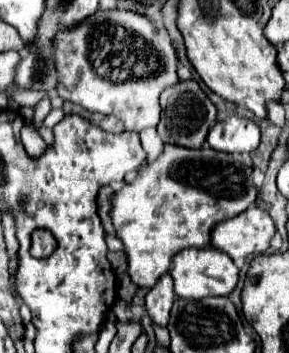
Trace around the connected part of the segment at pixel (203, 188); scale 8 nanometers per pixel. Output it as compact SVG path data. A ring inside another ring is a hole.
M166 145L162 155L154 163L144 165L132 183L126 183L122 189L114 191L110 217L116 237L124 243L130 281L138 287L150 289L160 279L160 275L170 269L170 261L178 251L186 247L208 247L210 231L216 223L236 217L256 201L258 187L250 181L250 173L252 169L244 163L238 163L230 153Z

